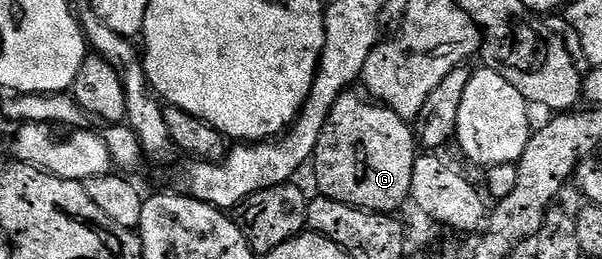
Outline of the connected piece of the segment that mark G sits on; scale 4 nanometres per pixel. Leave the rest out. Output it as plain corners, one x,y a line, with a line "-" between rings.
348,90
341,98
337,98
337,106
333,106
325,122
325,130
321,130
321,138
317,138
313,165
315,164
315,184
319,187
318,195
366,212
398,213
398,208
411,200
413,168
417,157
415,148
417,149
417,136
408,121
384,104
363,94
358,96
355,90

